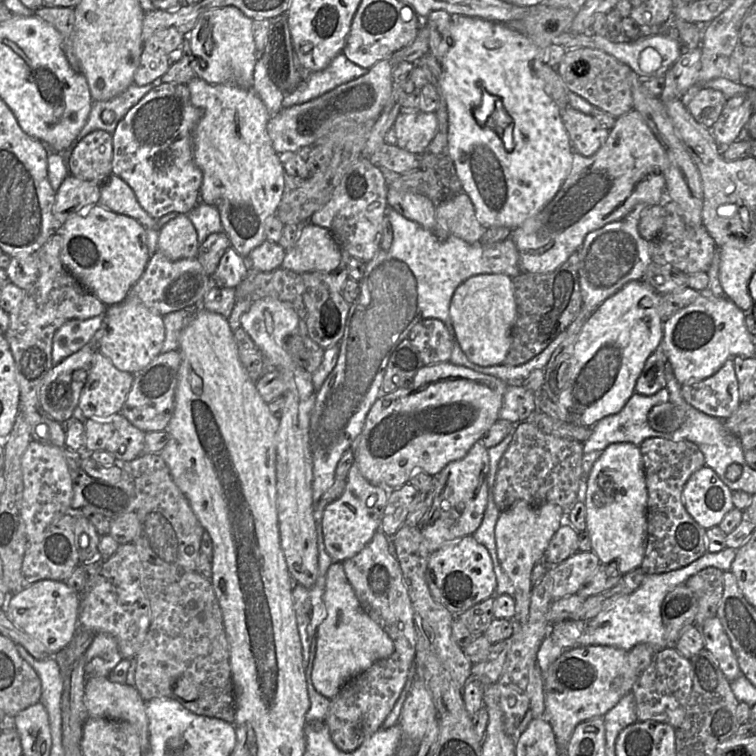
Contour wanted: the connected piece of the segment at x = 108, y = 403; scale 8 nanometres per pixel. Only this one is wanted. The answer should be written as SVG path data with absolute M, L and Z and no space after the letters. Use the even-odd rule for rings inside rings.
M96 351L80 393L78 408L86 418L92 419L104 419L120 413L133 376L117 369L107 357Z

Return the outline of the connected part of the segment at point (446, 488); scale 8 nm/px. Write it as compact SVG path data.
M477 441L463 458L448 463L433 476L433 502L418 524L429 553L464 536L472 535L480 526L489 494L488 472L488 449L481 441Z

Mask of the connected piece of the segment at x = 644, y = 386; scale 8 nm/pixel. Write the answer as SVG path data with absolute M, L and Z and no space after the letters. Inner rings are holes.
M658 348L646 361L636 382L635 391L644 396L656 394L667 385L665 363L667 361L661 348Z

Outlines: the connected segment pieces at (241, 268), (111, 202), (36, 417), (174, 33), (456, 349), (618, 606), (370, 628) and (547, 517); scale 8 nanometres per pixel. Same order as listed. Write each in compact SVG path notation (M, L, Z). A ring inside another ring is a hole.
M232 246L223 254L213 274L212 283L218 287L236 288L247 276L249 265L246 258L239 255Z
M109 175L102 183L99 204L136 219L146 228L156 229L157 220L143 210L130 186L116 175Z
M54 233L40 247L35 256L38 260L39 276L34 284L24 290L24 297L20 304L9 313L9 326L4 334L11 350L14 364L15 375L20 390L19 412L23 414L30 428L32 440L42 444L65 447L64 425L52 419L41 407L39 401L39 389L41 384L53 367L52 362L52 341L55 332L68 320L88 319L103 314L107 306L101 302L93 293L87 290L63 265L60 258L62 236Z
M175 27L157 30L143 44L139 66L134 74L134 84L144 86L152 83L168 71L180 52L187 35Z
M389 205L387 216L393 230L392 245L388 250L379 249L366 263L364 275L359 281L359 296L351 303L344 335L339 342L337 364L318 390L311 413L309 444L313 461L314 507L333 485L340 458L354 445L368 412L381 395L391 354L403 339L408 338L418 322L436 318L446 325L453 339L449 362L495 376L508 385L520 385L533 370L545 369L553 352L567 336L566 330L561 332L540 354L518 366L481 366L472 363L462 351L454 332L450 317L452 296L461 283L474 275L506 274L511 278L520 275L523 271L515 243L507 238L491 245L483 245L479 241L471 244L454 235L442 241L432 230L423 228Z
M729 547L715 553L707 551L685 567L661 574L646 575L634 592L619 598L607 610L586 622L585 631L577 640L576 646L612 646L629 652L640 643L649 644L656 650L672 645L668 643L666 638L661 617L661 606L666 595L704 568L716 567L724 572L730 571L732 562L736 557L736 551Z
M340 562L332 563L327 571L323 600L325 618L316 632L311 677L318 693L331 700L349 679L368 669L377 660L389 657L394 651L394 644L361 607Z
M517 501L499 514L495 525L496 552L502 569L514 587L516 625L521 625L528 619L532 594L531 572L560 527L563 512L564 510L554 503L531 505L525 501Z

